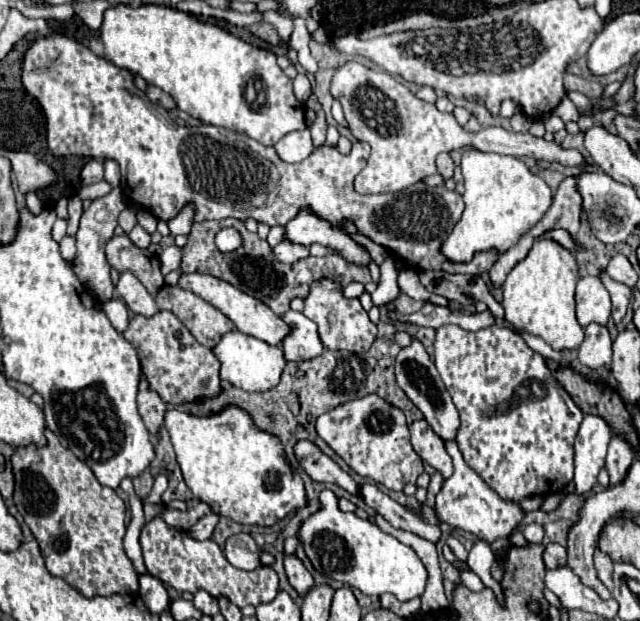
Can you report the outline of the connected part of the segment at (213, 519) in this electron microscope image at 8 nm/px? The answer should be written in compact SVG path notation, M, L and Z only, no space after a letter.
M208 513L206 517L202 517L193 527L190 528L190 535L200 541L204 539L210 539L214 527L218 523L218 515L214 513Z

